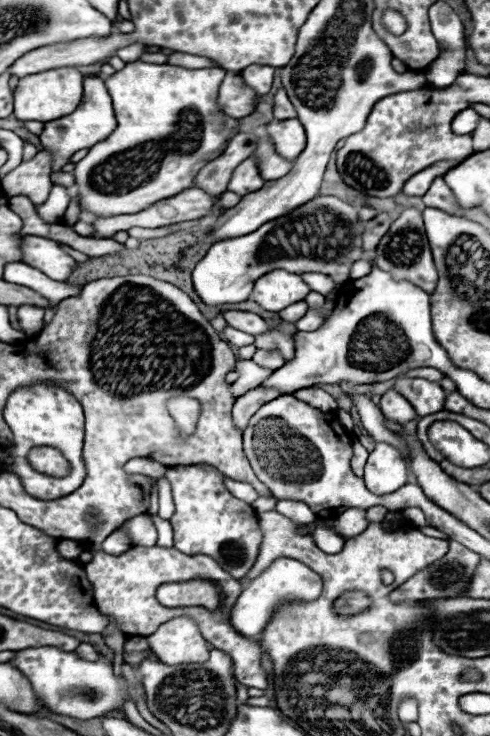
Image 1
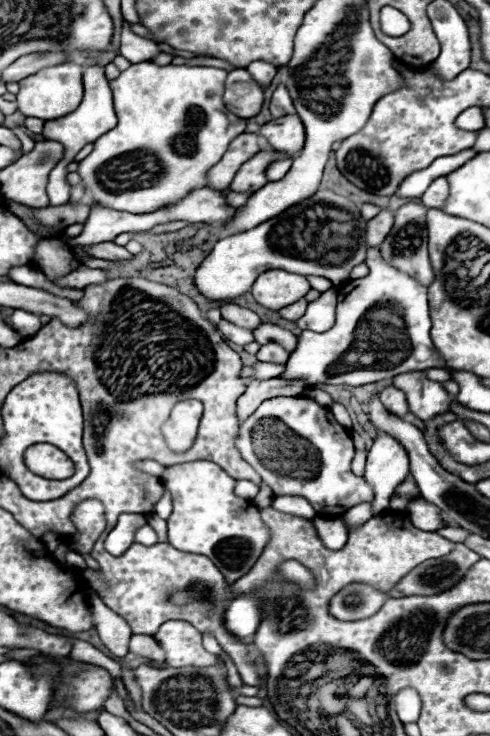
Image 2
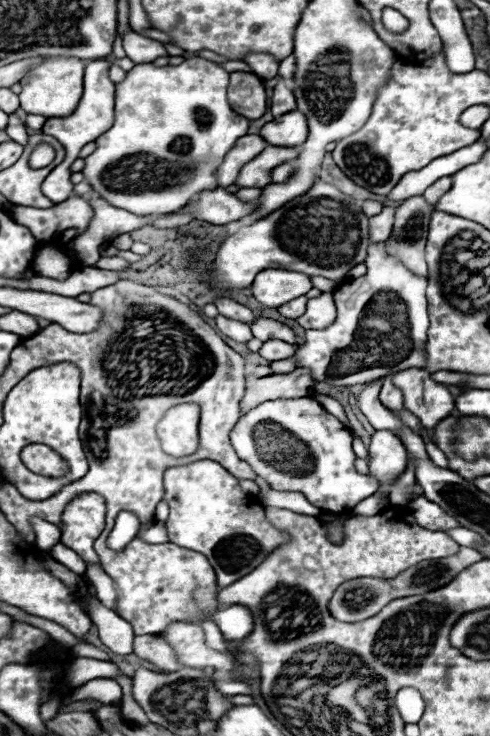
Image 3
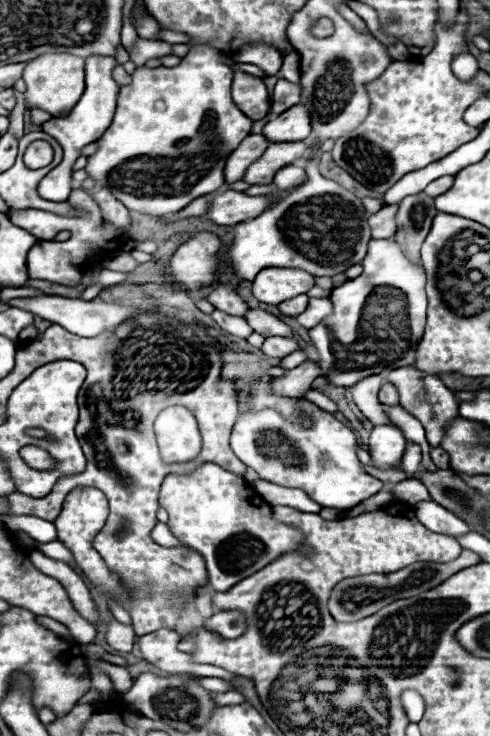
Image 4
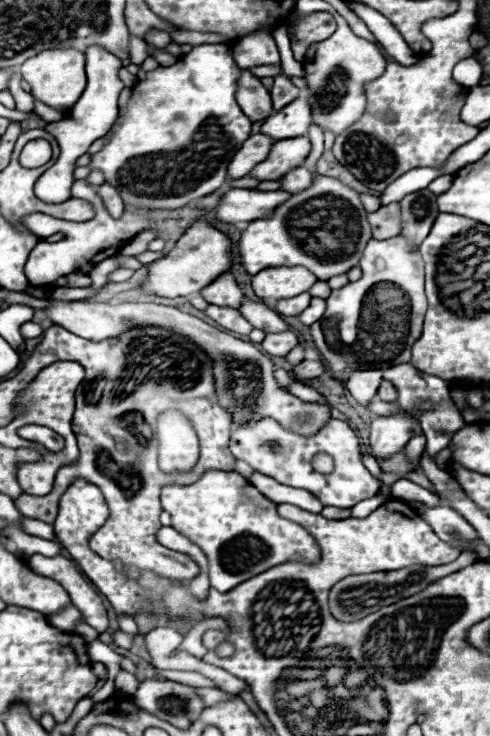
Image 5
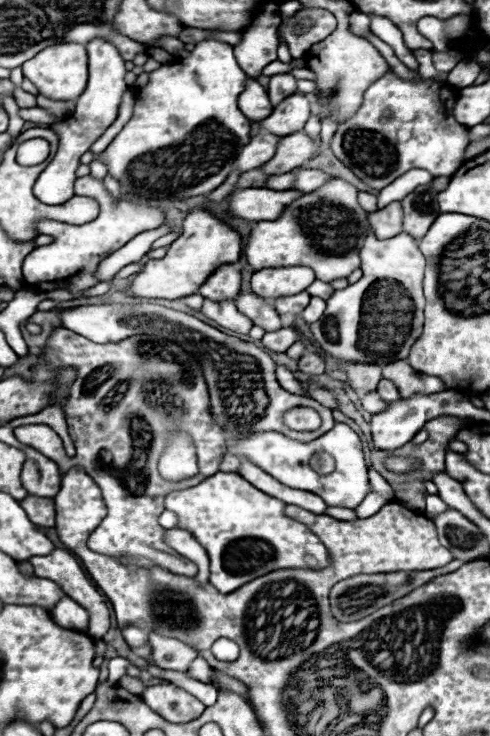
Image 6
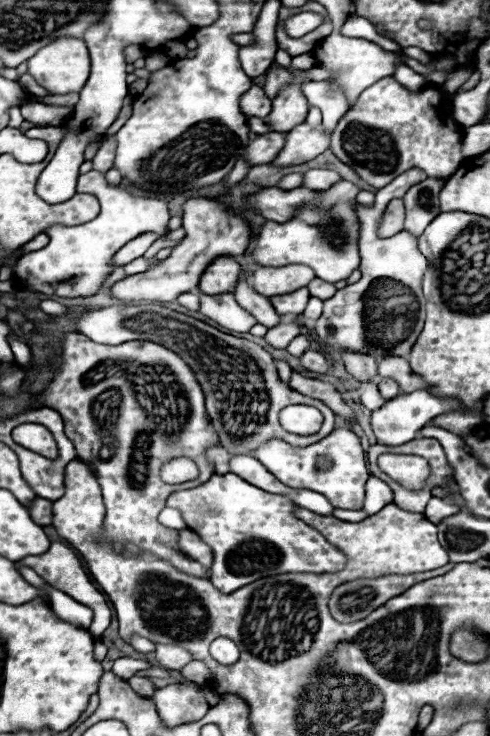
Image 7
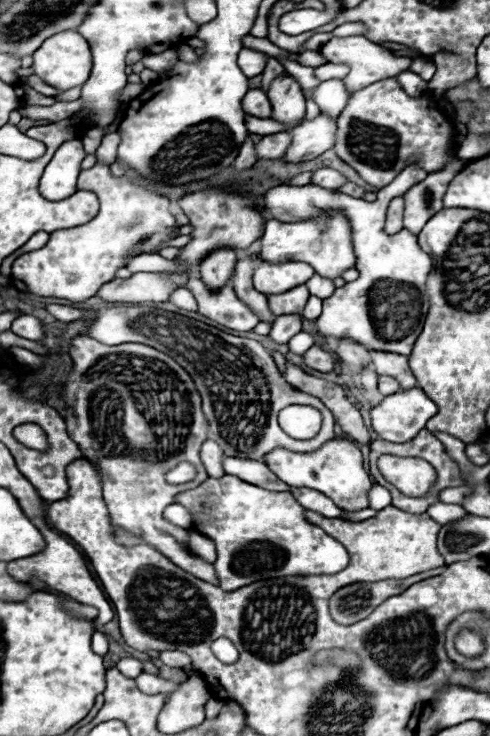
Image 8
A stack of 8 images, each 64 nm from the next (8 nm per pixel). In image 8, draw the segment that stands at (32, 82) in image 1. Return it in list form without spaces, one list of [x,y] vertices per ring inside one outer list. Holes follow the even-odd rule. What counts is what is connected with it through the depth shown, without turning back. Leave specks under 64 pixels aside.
[[[74,30],[68,32],[60,32],[54,34],[52,38],[48,38],[36,52],[34,52],[34,64],[32,70],[36,76],[42,78],[42,82],[46,82],[48,86],[54,86],[58,90],[70,90],[76,86],[82,86],[86,82],[86,78],[90,76],[92,70],[92,54],[90,54],[90,46],[88,42]]]

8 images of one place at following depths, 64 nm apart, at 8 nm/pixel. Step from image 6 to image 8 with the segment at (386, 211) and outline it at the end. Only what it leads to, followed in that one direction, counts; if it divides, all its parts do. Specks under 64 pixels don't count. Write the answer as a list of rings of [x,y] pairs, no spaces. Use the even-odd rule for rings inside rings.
[[[394,198],[390,202],[388,214],[386,214],[386,226],[384,232],[386,234],[396,234],[402,230],[402,218],[404,218],[404,200],[402,198]]]

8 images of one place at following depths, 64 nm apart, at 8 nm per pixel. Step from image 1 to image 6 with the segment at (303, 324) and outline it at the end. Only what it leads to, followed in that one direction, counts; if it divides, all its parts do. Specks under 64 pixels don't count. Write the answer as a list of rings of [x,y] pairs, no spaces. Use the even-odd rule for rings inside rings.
[[[312,298],[310,300],[310,304],[306,306],[306,310],[300,314],[308,324],[312,324],[312,322],[316,322],[320,316],[322,316],[322,312],[324,312],[324,300],[322,298]]]

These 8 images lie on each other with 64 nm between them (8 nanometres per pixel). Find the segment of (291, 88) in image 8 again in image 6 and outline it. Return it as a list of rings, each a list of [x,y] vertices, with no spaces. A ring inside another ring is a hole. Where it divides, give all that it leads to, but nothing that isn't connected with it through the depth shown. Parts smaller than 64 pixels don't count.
[[[292,94],[286,100],[282,100],[268,118],[262,120],[262,130],[284,138],[298,130],[304,130],[308,118],[310,118],[310,104],[306,96]]]

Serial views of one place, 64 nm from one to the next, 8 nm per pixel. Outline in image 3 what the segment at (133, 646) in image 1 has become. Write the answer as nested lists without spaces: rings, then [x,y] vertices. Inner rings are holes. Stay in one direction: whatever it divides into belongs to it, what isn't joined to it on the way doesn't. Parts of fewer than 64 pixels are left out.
[[[160,634],[136,636],[134,638],[134,654],[144,660],[150,660],[152,664],[156,664],[164,672],[168,672],[172,668],[184,668],[182,664],[176,662],[172,648],[168,646],[168,642]]]

